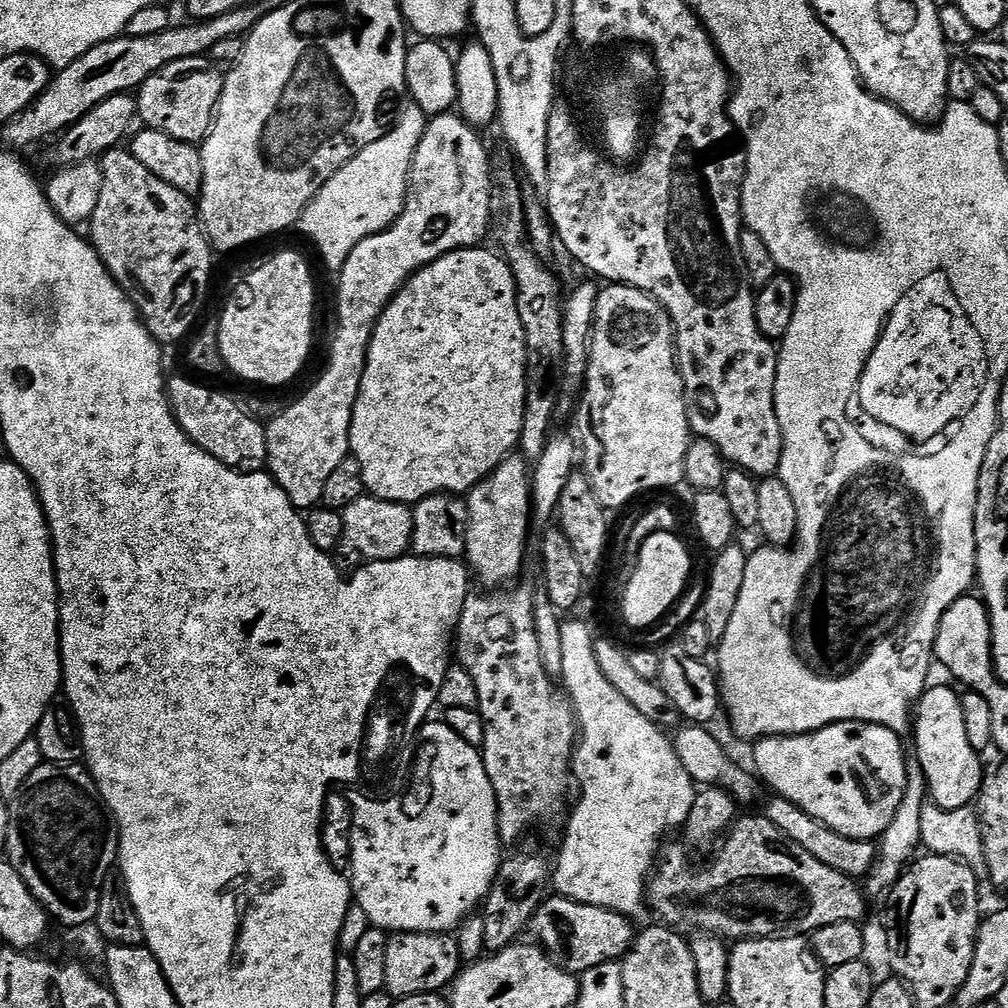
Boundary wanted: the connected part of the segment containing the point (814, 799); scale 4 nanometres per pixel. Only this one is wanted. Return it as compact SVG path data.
M857 720L831 724L801 736L765 736L754 744L755 771L763 783L765 780L772 787L775 795L785 796L806 810L806 814L830 826L830 830L850 838L875 841L884 835L890 822L894 822L894 814L898 814L898 806L902 806L902 798L906 794L906 762L909 757L904 753L900 740L901 737L886 726L863 724Z

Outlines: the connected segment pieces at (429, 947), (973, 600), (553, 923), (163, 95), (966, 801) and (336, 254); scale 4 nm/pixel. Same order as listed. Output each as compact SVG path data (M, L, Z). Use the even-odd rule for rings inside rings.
M398 932L389 935L384 987L393 998L413 996L423 992L443 993L461 971L460 951L451 935L439 932Z
M969 594L958 598L946 614L942 614L942 622L936 631L936 650L934 660L937 665L944 664L944 668L950 675L968 675L970 679L976 680L970 684L971 691L984 692L986 686L980 680L988 679L990 682L996 680L996 671L992 661L992 631L990 630L990 618L988 608L979 595ZM953 656L956 660L968 660L965 664L959 664L956 660L948 660Z
M552 894L533 914L530 932L536 935L535 943L569 972L583 974L594 966L623 961L632 948L632 941L638 935L637 929L632 929L632 923L621 912L574 902L559 894Z
M207 55L182 58L162 66L135 93L138 120L145 129L161 132L175 140L199 145L212 129L216 108L224 89L221 69Z
M929 686L924 689L914 708L914 756L924 771L931 803L947 811L969 807L979 797L986 779L984 768L980 765L981 753L976 752L974 746L970 746L970 738L966 738L966 721L962 718L960 697L961 693L952 688Z
M415 102L408 103L399 109L387 134L350 158L350 162L346 162L322 190L318 190L298 221L298 228L316 243L325 266L332 270L339 270L344 265L358 242L384 232L402 214L412 159L418 150L418 142L424 137L426 123L425 109Z

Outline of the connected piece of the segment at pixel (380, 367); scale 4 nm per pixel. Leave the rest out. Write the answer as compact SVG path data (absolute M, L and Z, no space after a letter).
M477 246L446 253L442 258L413 272L395 298L384 307L384 312L372 331L362 382L352 411L348 443L351 455L358 462L358 466L362 466L362 482L367 495L376 496L386 502L415 506L427 496L467 494L475 484L482 483L506 457L517 451L523 428L524 407L527 404L528 347L526 334L522 330L522 318L518 318L514 274L504 261L503 255L493 252L487 252L484 246Z

